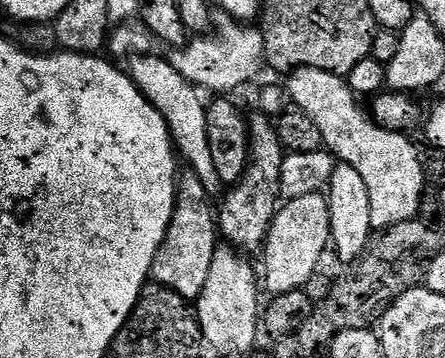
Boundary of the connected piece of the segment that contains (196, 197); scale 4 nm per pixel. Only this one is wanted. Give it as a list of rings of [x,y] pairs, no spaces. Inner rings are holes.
[[[186,171],[179,176],[172,223],[150,268],[153,284],[176,291],[176,295],[191,303],[197,302],[198,296],[204,291],[208,271],[212,268],[212,255],[216,255],[220,244],[216,209],[210,206],[210,201],[211,193],[206,190],[204,183],[200,183],[194,172]]]

